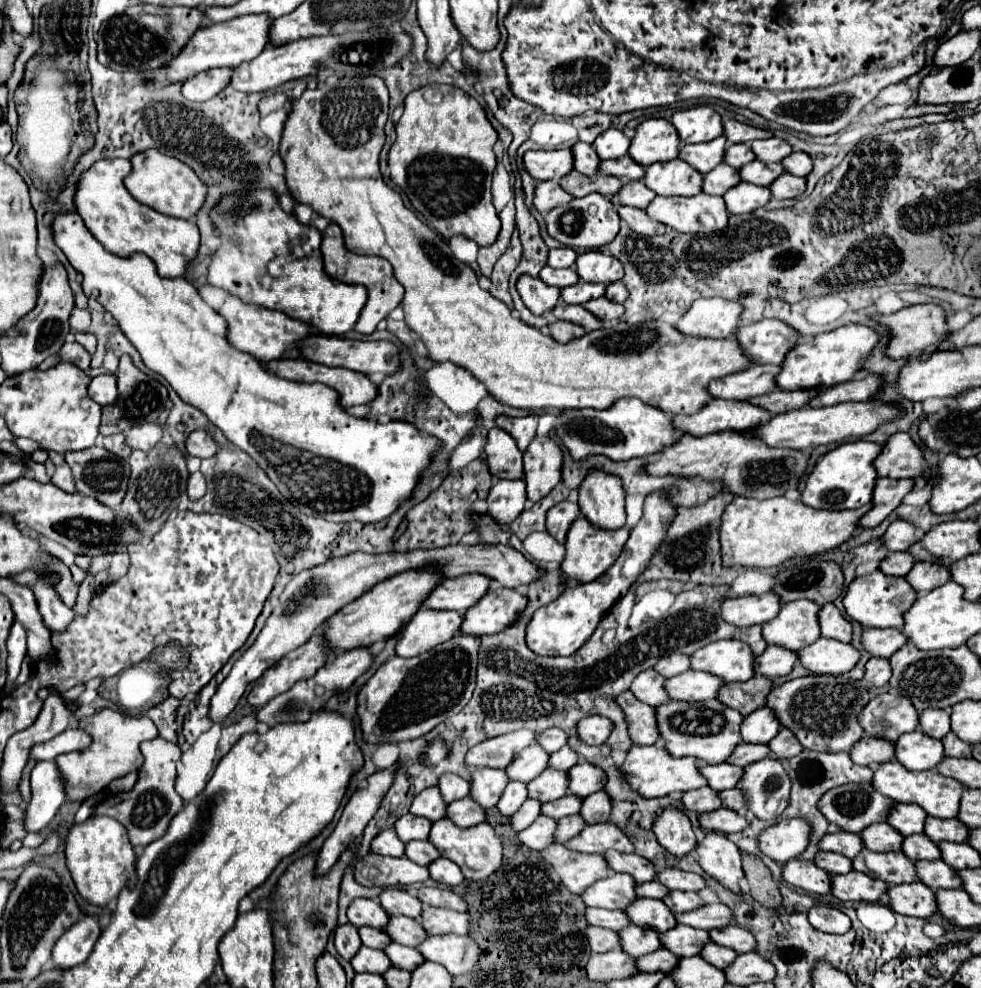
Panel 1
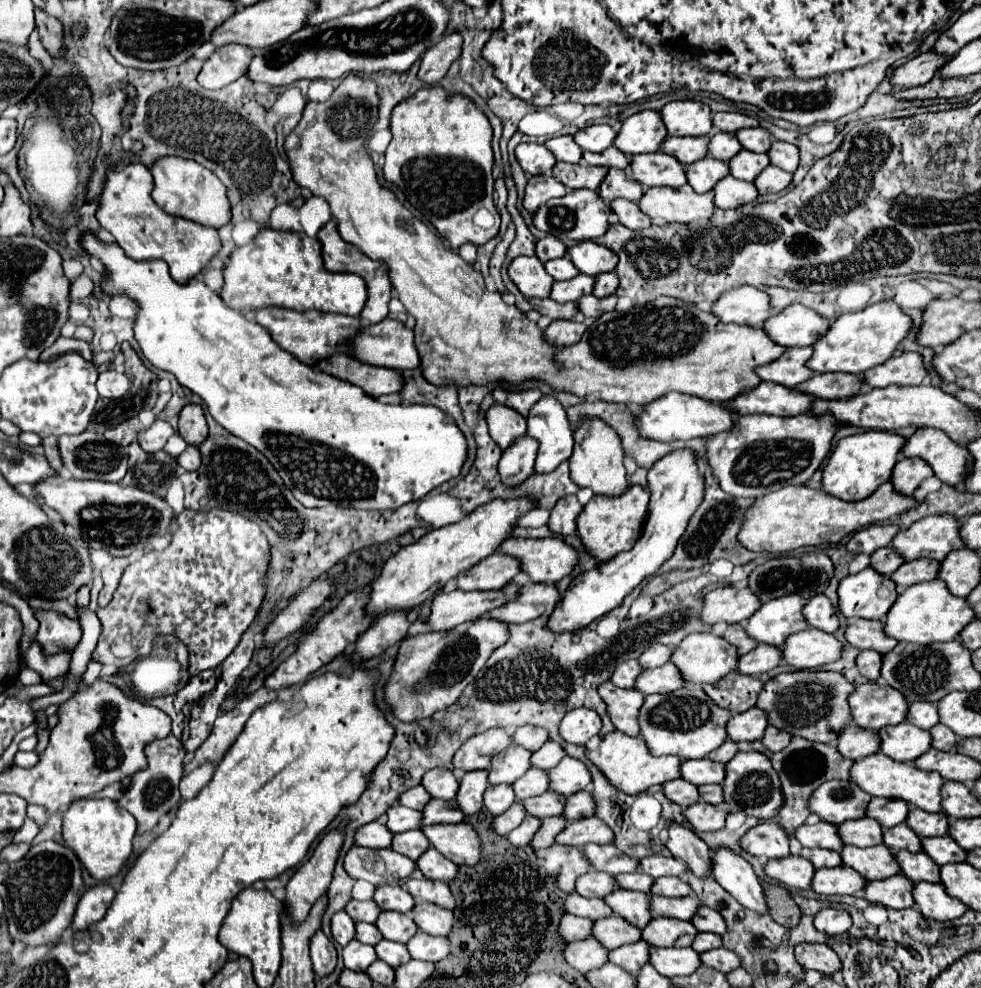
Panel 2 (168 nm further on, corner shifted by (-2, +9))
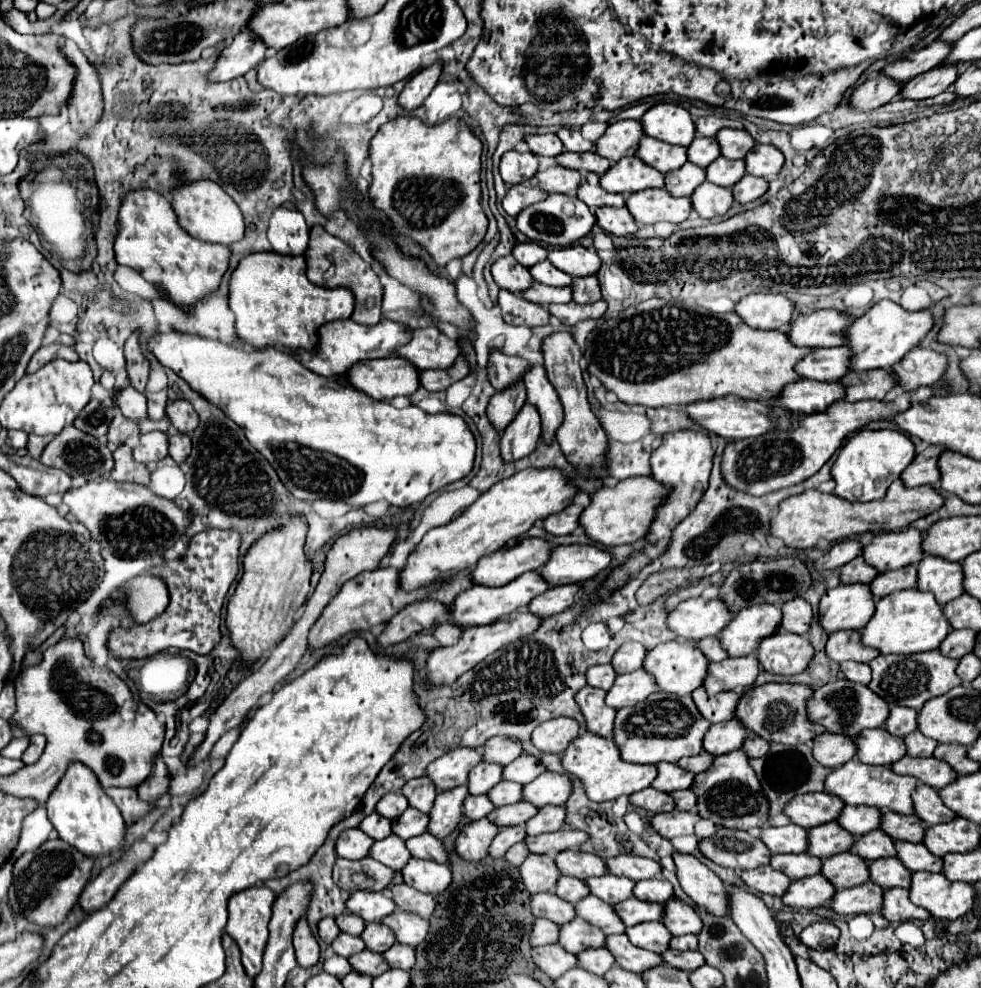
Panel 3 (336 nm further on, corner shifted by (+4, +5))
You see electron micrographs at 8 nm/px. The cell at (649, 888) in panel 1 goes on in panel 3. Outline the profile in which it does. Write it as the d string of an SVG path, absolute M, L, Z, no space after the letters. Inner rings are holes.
M604 874L598 878L586 878L586 886L590 888L590 894L594 894L596 898L608 904L618 904L622 900L632 898L634 882L630 878L618 878L614 874Z

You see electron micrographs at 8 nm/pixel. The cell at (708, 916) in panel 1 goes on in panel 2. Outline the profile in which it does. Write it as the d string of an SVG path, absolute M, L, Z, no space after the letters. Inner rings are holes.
M652 896L654 918L668 916L668 918L678 918L678 920L692 920L700 906L702 906L702 902L696 896L684 896L684 898Z

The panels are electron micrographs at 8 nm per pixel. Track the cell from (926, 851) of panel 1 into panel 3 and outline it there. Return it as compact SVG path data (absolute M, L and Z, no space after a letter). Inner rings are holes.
M872 830L864 836L858 836L854 840L850 852L864 858L864 860L894 856L894 840L886 838L886 834L882 834L882 830Z

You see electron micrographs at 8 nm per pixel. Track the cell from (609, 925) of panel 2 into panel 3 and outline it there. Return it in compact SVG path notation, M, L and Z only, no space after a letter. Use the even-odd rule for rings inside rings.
M574 918L560 926L558 930L558 944L572 954L578 954L588 948L600 948L602 938L606 938L600 930L594 930L594 926L586 926L580 918Z

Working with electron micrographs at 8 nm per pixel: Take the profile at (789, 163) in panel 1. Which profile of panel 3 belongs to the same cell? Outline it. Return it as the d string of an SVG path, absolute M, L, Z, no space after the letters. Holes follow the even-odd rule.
M756 144L744 158L746 162L746 174L750 176L758 176L758 178L766 178L772 180L778 176L784 158L780 150L774 150L774 146L766 146L766 144Z

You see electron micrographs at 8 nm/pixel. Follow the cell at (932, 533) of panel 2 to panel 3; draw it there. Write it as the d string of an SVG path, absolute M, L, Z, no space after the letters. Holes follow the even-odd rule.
M912 526L902 532L876 534L870 544L862 546L862 558L878 572L898 570L922 560L924 554L918 550L918 542L922 542L922 532Z

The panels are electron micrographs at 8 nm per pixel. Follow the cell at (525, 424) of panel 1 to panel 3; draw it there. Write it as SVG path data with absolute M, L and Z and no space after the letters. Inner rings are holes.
M496 348L488 354L488 378L496 390L502 390L502 386L510 386L510 382L518 382L518 378L522 378L526 370L528 362L520 356L510 356Z

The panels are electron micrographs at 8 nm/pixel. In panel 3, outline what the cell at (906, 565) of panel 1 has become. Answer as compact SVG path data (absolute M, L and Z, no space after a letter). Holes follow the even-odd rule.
M856 556L854 560L850 560L848 564L840 568L840 582L842 584L858 584L858 582L870 584L876 574L878 574L876 570L870 570L870 566L866 566L860 556Z

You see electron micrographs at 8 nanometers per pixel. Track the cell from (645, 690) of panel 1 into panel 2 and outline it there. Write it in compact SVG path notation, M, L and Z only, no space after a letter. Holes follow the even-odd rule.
M628 660L622 662L616 668L616 674L612 676L612 682L620 688L634 688L636 686L636 678L642 674L642 666L638 660Z

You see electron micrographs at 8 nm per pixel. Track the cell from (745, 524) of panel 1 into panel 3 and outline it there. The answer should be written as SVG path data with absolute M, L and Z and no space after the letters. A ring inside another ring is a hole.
M902 480L894 482L890 486L888 496L882 498L882 502L848 502L844 498L838 498L834 494L824 494L818 490L806 490L798 496L792 496L790 500L782 502L778 506L778 512L774 514L772 530L770 534L776 538L782 538L788 548L812 548L818 544L820 538L828 542L836 542L848 536L864 534L864 532L892 532L902 530L910 526L914 520L932 514L944 504L944 496L930 484L908 488Z

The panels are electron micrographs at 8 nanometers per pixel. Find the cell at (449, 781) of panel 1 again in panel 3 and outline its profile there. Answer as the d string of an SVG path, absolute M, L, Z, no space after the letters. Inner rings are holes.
M422 776L422 778L414 778L414 780L408 780L404 786L402 786L402 794L406 796L408 804L420 812L428 812L430 806L434 804L434 798L436 798L436 790L434 790L434 784L430 782L430 778Z

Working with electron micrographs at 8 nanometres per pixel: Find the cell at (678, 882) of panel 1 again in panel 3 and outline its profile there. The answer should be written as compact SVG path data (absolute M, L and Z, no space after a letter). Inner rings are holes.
M620 854L606 860L606 868L614 876L626 876L634 882L646 880L646 878L660 878L660 864L650 858Z

